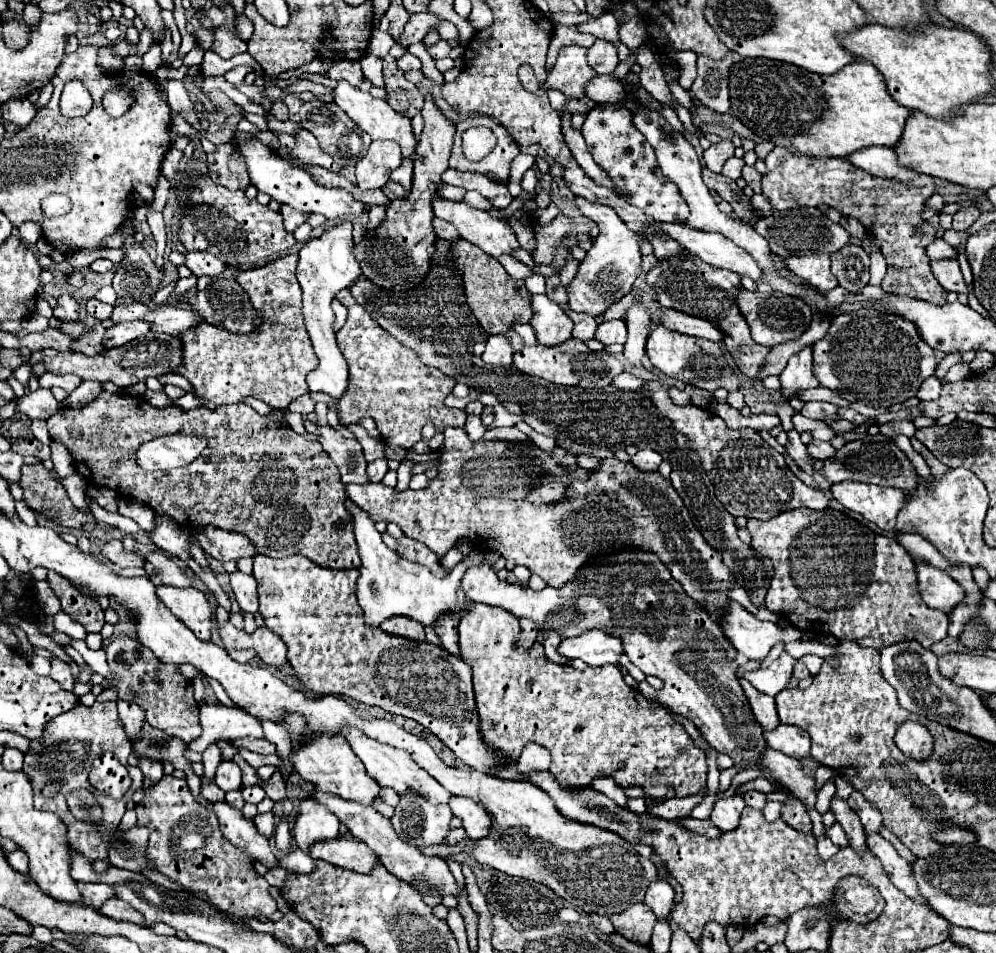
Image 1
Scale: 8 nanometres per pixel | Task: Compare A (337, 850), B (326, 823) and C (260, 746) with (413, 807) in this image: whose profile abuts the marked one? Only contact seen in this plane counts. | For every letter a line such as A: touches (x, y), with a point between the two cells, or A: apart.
A: apart
B: apart
C: apart

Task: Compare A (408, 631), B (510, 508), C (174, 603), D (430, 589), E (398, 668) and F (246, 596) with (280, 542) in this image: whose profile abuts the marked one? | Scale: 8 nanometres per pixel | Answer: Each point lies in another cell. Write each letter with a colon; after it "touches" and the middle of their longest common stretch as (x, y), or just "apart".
A: apart
B: touches (345, 492)
C: apart
D: touches (353, 533)
E: touches (308, 559)
F: apart

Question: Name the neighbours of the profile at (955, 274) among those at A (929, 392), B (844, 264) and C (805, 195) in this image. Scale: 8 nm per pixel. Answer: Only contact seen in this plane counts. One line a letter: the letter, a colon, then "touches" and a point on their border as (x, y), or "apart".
A: apart
B: apart
C: touches (936, 278)

